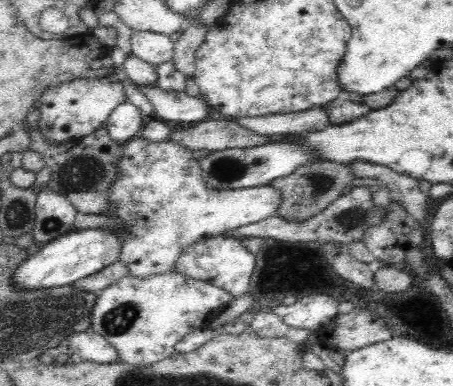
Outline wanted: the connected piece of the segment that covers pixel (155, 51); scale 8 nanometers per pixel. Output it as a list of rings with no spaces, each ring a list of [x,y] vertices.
[[[149,31],[133,32],[131,48],[133,55],[153,66],[172,61],[174,57],[174,44],[170,37]]]

